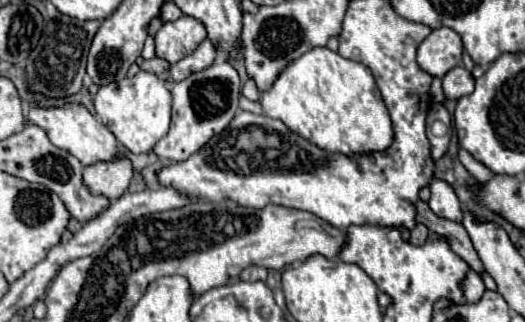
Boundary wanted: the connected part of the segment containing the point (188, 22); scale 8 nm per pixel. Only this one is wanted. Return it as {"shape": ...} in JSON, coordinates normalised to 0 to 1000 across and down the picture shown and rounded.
{"shape":[[[345,50],[333,68],[314,68],[295,106],[299,174],[318,193],[341,193],[360,174],[387,124],[394,118],[394,93],[387,68],[364,50]]]}

